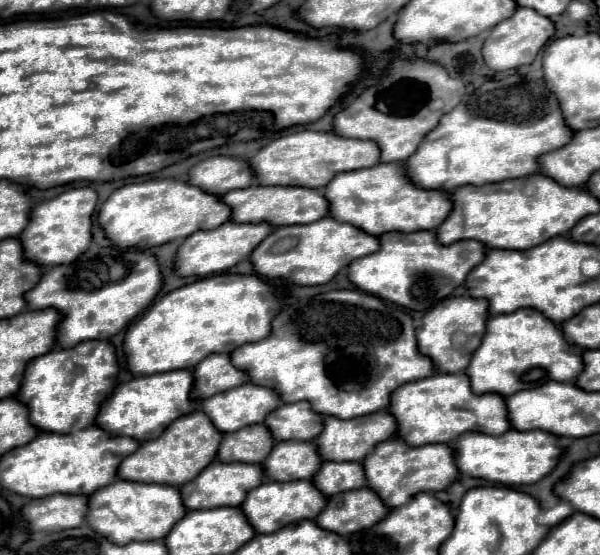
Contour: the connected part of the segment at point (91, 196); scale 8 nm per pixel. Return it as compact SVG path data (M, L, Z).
M71 188L59 194L53 200L41 202L33 208L29 226L21 234L25 258L39 266L55 266L55 264L71 264L75 256L87 252L93 242L93 214L97 206L97 192L93 188Z

